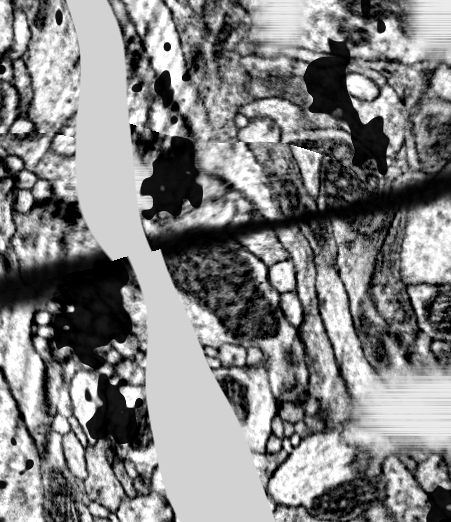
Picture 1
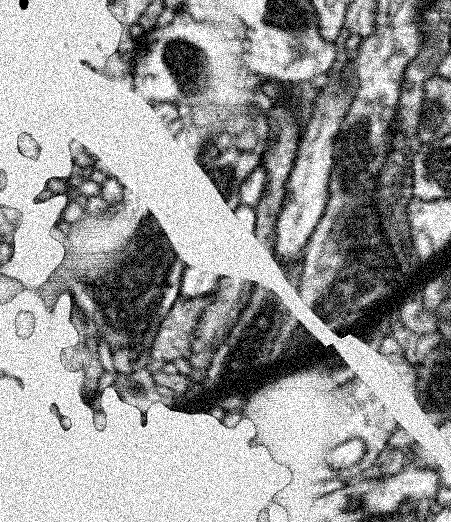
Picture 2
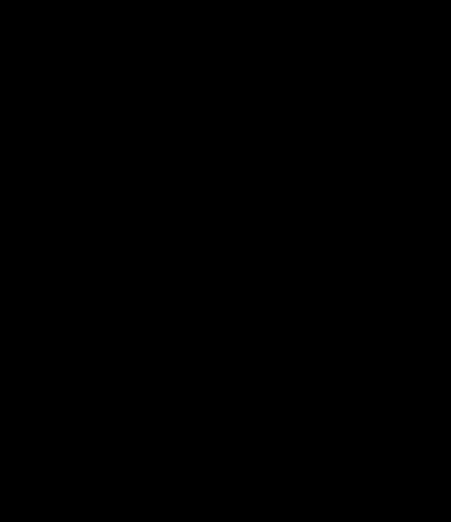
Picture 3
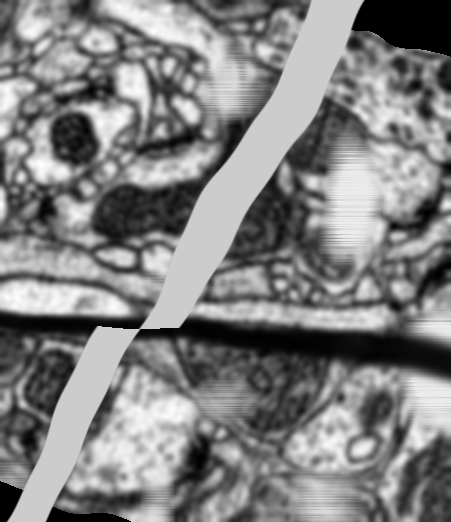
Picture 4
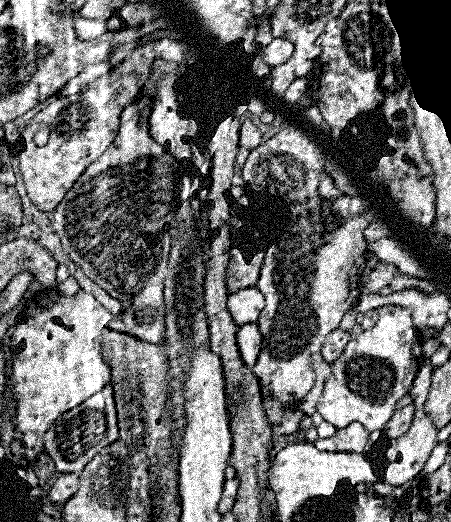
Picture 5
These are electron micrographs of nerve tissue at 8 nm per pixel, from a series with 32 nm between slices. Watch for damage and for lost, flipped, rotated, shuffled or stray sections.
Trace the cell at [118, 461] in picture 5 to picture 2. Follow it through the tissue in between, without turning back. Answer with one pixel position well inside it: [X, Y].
[445, 100]

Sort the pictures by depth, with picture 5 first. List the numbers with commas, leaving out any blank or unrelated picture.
5, 4, 1, 2

